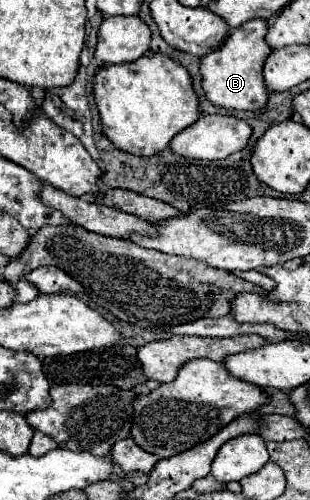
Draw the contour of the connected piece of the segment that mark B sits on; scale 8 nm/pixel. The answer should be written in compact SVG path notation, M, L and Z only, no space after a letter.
M264 19L246 21L244 25L232 29L232 33L228 35L222 47L218 47L216 51L200 59L202 89L206 93L206 99L212 105L236 109L236 111L256 111L266 105L268 95L266 95L266 85L262 79L262 65L272 51L264 41L266 29L268 27Z

